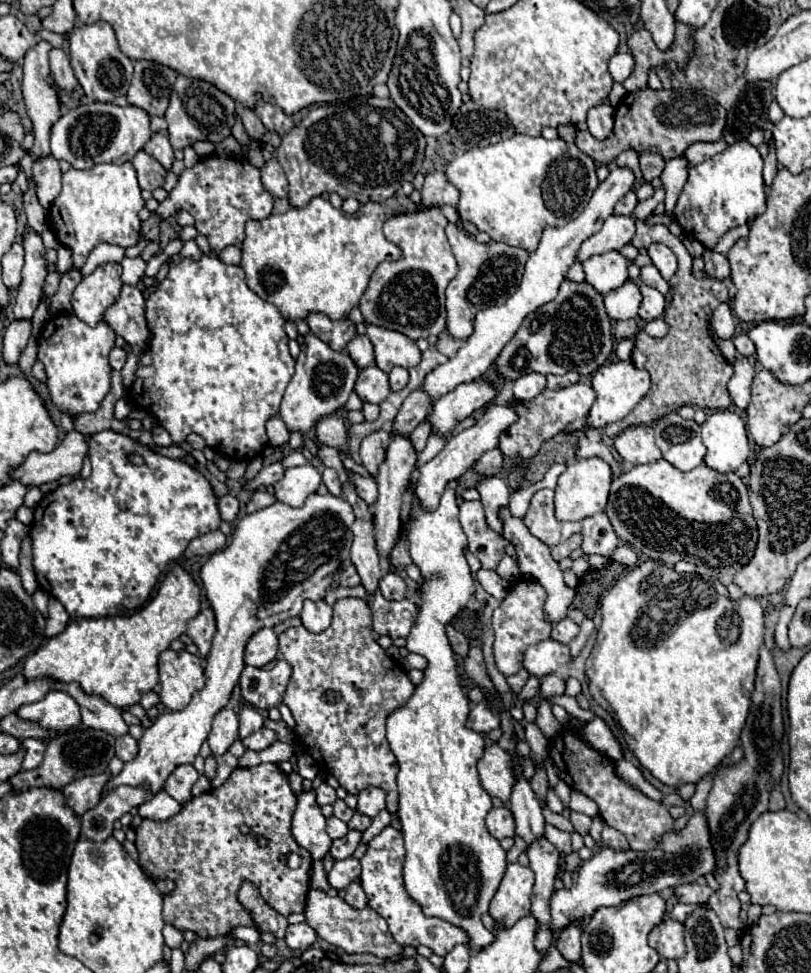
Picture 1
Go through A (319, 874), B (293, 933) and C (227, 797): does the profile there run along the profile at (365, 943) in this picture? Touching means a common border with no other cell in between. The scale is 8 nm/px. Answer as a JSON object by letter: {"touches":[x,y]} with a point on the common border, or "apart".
{"A":{"touches":[320,889]},"B":{"touches":[312,928]},"C":{"touches":[306,899]}}

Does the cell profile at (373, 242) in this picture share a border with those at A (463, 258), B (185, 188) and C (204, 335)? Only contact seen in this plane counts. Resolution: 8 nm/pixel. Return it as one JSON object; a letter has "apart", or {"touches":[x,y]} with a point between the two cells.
{"A":"apart","B":{"touches":[249,221]},"C":{"touches":[259,296]}}

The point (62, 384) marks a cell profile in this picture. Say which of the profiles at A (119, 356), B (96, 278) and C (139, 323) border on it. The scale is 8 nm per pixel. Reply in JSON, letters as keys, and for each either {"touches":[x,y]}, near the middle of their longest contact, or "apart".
{"A":{"touches":[108,359]},"B":{"touches":[85,321]},"C":{"touches":[110,327]}}

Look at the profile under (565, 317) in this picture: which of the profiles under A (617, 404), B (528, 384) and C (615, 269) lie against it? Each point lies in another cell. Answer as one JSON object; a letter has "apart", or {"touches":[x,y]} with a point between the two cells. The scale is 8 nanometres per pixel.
{"A":{"touches":[601,366]},"B":{"touches":[531,372]},"C":{"touches":[594,288]}}

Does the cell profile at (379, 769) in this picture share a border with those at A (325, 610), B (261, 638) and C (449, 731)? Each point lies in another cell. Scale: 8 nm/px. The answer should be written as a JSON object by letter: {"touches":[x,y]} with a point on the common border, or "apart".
{"A":{"touches":[322,630]},"B":{"touches":[278,645]},"C":{"touches":[391,749]}}

